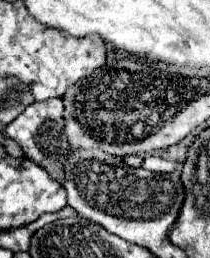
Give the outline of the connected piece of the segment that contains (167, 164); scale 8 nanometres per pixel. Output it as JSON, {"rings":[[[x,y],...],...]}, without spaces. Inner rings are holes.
{"rings":[[[147,156],[141,164],[141,168],[145,170],[153,170],[153,172],[173,172],[177,166],[181,166],[183,162],[171,162],[171,160],[165,160],[161,156]]]}

